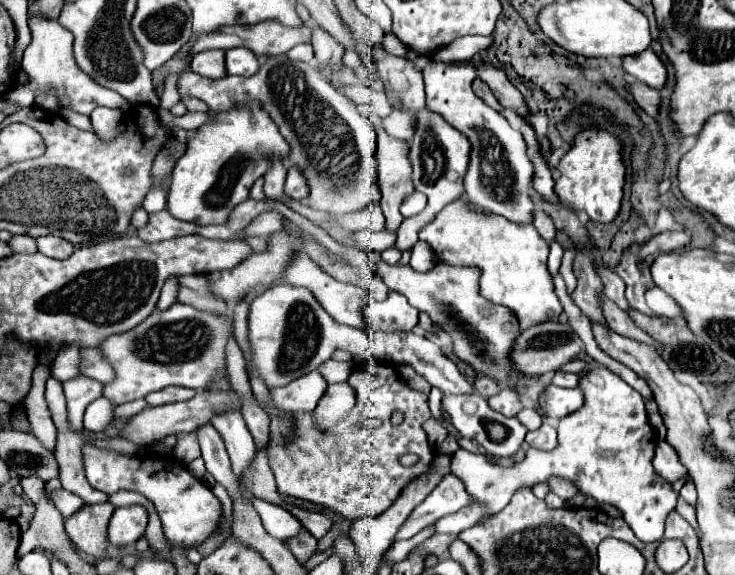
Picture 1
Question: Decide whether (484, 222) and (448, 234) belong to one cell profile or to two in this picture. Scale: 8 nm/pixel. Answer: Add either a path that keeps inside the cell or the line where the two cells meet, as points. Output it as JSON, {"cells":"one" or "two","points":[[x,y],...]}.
{"cells":"one","points":[[466,225]]}

